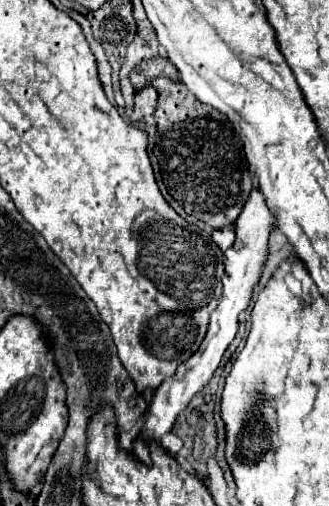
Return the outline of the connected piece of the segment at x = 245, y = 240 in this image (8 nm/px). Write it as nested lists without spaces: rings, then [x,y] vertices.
[[[253,187],[249,201],[245,203],[239,219],[235,221],[235,243],[233,247],[225,253],[225,275],[223,275],[223,297],[219,307],[211,313],[211,323],[209,323],[209,331],[201,343],[201,347],[185,361],[177,367],[175,375],[171,379],[165,379],[149,405],[147,411],[147,423],[145,429],[141,431],[141,435],[135,439],[133,443],[133,453],[139,461],[143,463],[151,463],[149,459],[149,449],[147,443],[149,441],[159,441],[167,431],[171,431],[177,415],[189,405],[189,401],[195,397],[195,393],[199,393],[213,377],[213,373],[217,371],[225,349],[229,347],[229,343],[235,339],[237,333],[237,315],[249,305],[249,301],[253,299],[253,287],[257,285],[261,271],[263,271],[263,261],[267,257],[267,241],[269,241],[269,233],[275,227],[275,219],[271,217],[271,211],[263,199],[263,195]]]

